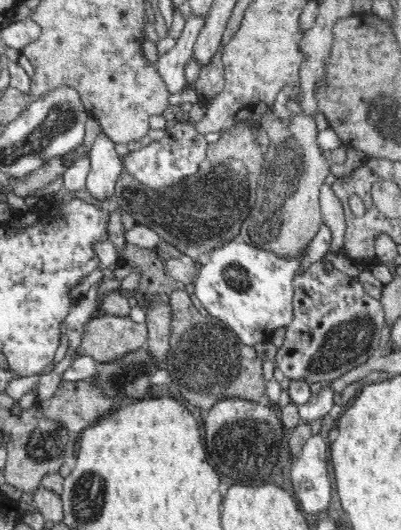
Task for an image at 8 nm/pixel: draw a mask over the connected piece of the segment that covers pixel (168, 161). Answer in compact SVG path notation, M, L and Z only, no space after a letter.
M188 120L171 123L167 128L167 134L164 141L151 141L150 145L119 156L124 172L155 191L175 187L188 176L193 176L207 154L208 143L205 141L205 135L197 132Z

